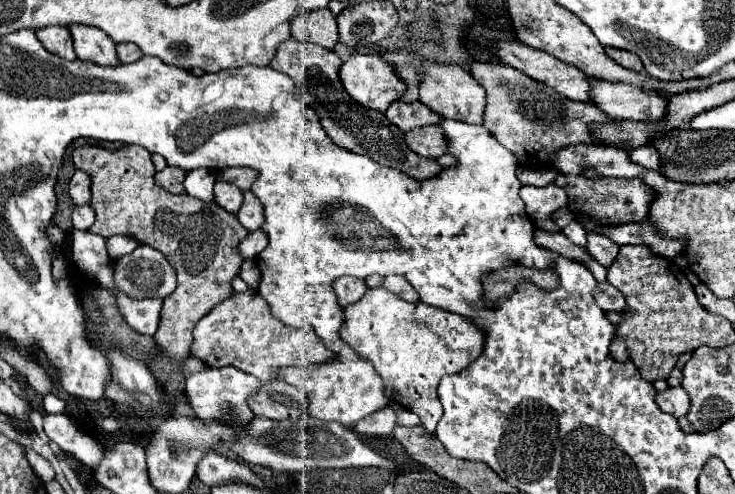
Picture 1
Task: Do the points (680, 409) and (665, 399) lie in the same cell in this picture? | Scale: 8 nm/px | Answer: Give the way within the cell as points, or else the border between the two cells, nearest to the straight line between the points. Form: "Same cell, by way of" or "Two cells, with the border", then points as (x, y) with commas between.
Same cell, by way of (678, 404)

